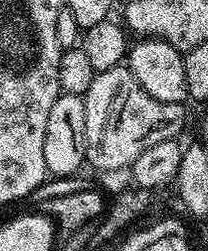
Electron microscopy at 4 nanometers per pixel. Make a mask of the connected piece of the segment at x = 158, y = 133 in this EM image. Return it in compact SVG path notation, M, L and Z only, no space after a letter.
M126 65L97 72L84 98L84 118L88 128L86 163L94 166L98 173L130 167L144 149L157 145L159 141L178 139L186 127L187 108L181 103L156 101L156 97L148 97Z

